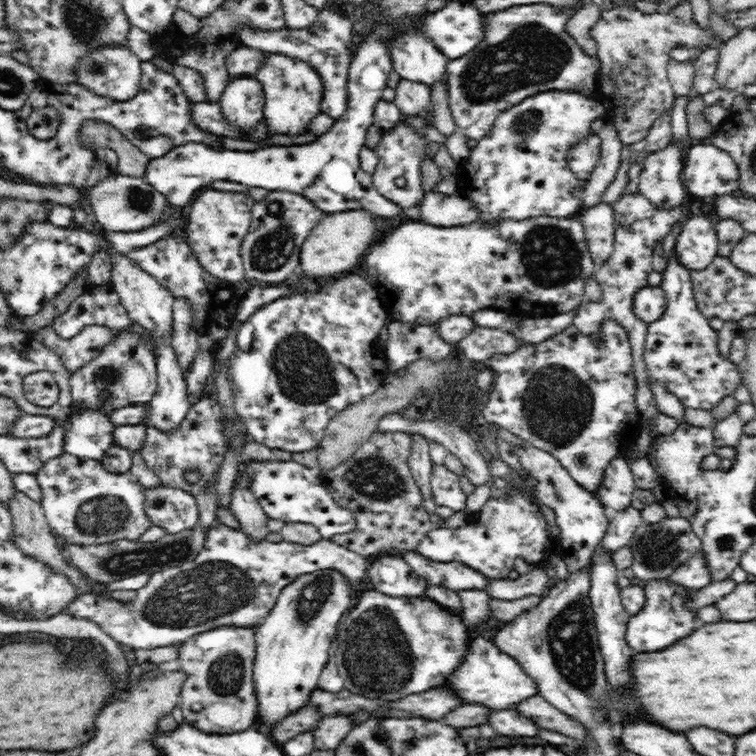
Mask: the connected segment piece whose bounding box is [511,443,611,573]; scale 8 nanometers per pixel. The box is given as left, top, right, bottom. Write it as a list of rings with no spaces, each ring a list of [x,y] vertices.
[[[524,443],[523,446],[513,446],[511,450],[520,459],[524,470],[529,472],[529,475],[535,480],[535,498],[540,504],[554,510],[555,521],[560,528],[559,538],[563,559],[569,572],[576,572],[591,562],[592,553],[605,536],[611,516],[609,509],[603,502],[600,502],[600,499],[595,498],[594,494],[579,486],[570,473],[549,452],[540,450],[530,443]]]

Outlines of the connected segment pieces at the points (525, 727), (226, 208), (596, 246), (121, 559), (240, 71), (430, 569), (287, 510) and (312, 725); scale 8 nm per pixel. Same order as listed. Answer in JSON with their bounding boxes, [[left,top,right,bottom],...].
[[488,710,538,737],[184,188,254,284],[576,203,614,265],[62,527,208,584],[225,46,268,80],[402,550,491,590],[252,460,356,538],[271,706,322,745]]

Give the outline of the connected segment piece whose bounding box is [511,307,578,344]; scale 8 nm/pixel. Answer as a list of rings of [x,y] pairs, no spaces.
[[[578,307],[564,312],[564,314],[554,314],[550,316],[519,318],[520,328],[511,334],[516,340],[522,343],[536,344],[543,340],[548,340],[550,336],[563,332],[568,326],[573,324],[577,316]]]

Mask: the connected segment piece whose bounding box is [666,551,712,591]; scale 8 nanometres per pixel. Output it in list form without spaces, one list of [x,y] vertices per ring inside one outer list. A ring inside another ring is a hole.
[[[703,551],[694,554],[692,558],[688,558],[684,564],[681,564],[666,578],[667,582],[673,582],[678,586],[690,588],[692,591],[706,586],[712,582],[709,572],[707,572],[707,564]]]

